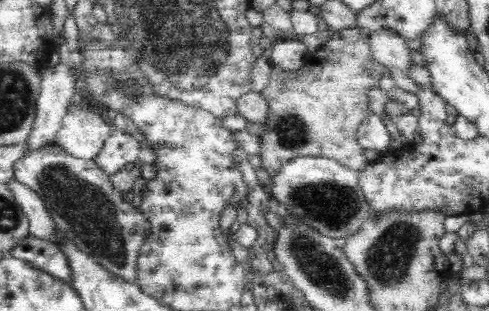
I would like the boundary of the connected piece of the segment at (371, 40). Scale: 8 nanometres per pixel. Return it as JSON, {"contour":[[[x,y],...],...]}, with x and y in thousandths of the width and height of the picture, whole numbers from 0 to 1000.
{"contour":[[[775,93],[751,109],[759,186],[789,222],[804,215],[828,228],[840,203],[838,158],[812,100]]]}

